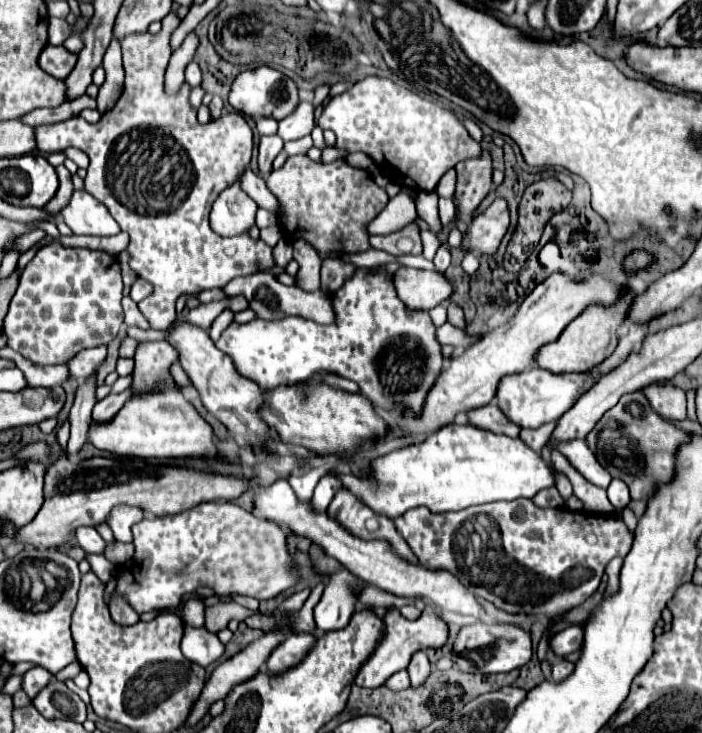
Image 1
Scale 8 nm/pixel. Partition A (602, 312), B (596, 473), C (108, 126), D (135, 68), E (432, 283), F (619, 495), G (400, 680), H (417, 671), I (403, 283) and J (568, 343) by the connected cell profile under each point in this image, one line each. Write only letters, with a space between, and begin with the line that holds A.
A J
B
C D
E I
F
G
H

